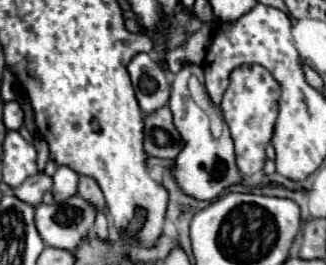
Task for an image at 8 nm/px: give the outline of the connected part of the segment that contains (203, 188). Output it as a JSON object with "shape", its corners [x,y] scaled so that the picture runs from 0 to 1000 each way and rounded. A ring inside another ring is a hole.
{"shape":[[[564,242],[564,257],[528,302],[521,415],[534,430],[534,468],[540,468],[546,498],[571,528],[571,551],[564,551],[564,574],[552,574],[552,589],[540,596],[540,634],[528,649],[534,649],[552,709],[577,740],[595,740],[607,755],[656,755],[687,709],[736,687],[742,657],[718,611],[718,543],[712,543],[693,460],[681,460],[675,521],[656,528],[650,491],[644,491],[650,483],[644,430],[620,400],[607,400],[607,385],[589,370],[583,347],[632,347],[626,340],[626,279],[620,279],[613,249]],[[595,309],[607,317],[601,332],[589,325]]]}

